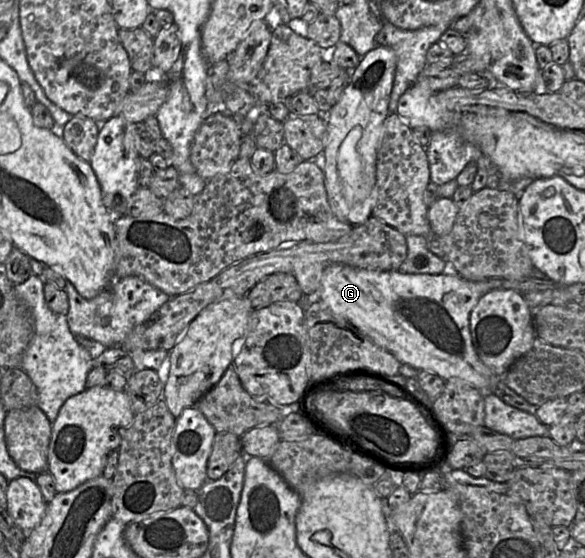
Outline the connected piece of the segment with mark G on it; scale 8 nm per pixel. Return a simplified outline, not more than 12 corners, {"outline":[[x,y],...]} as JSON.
{"outline":[[342,264],[319,301],[401,364],[491,394],[470,313],[501,278]]}

